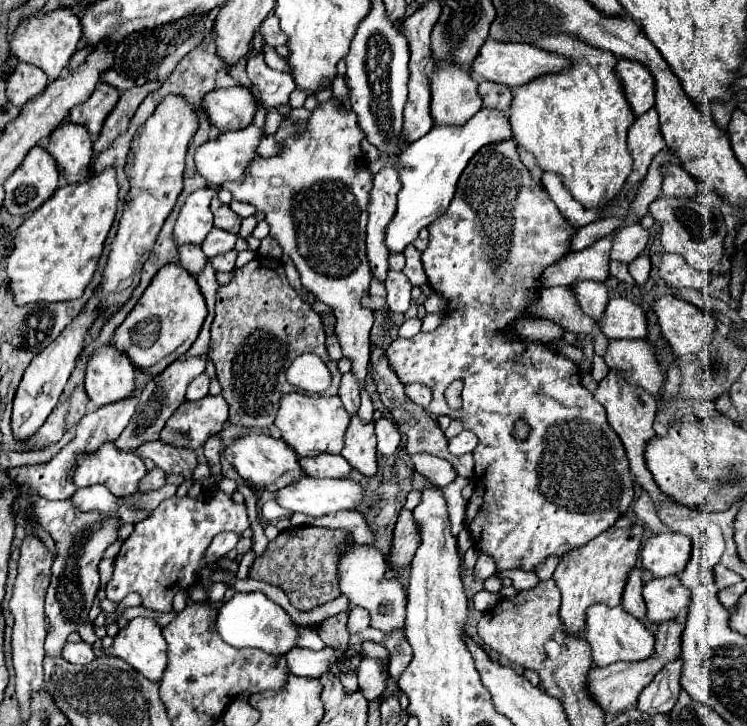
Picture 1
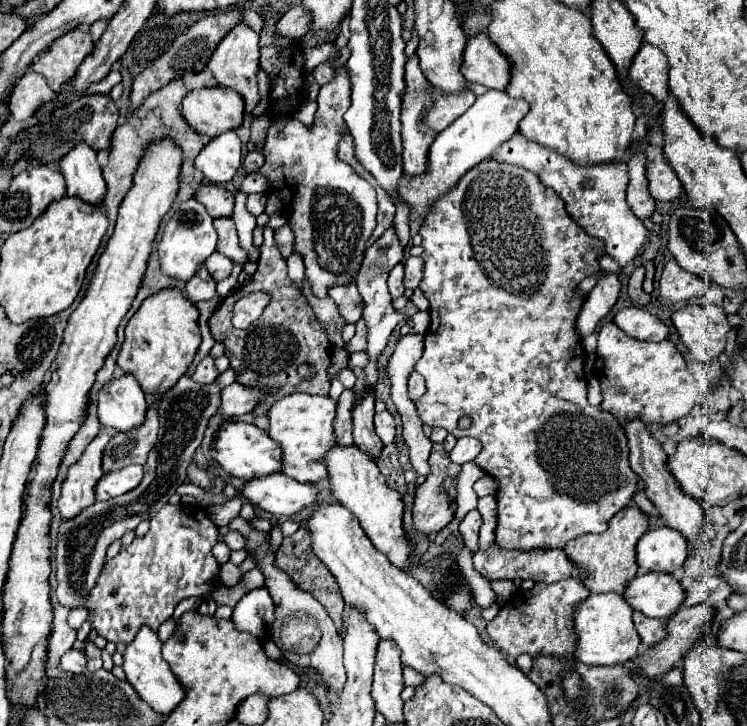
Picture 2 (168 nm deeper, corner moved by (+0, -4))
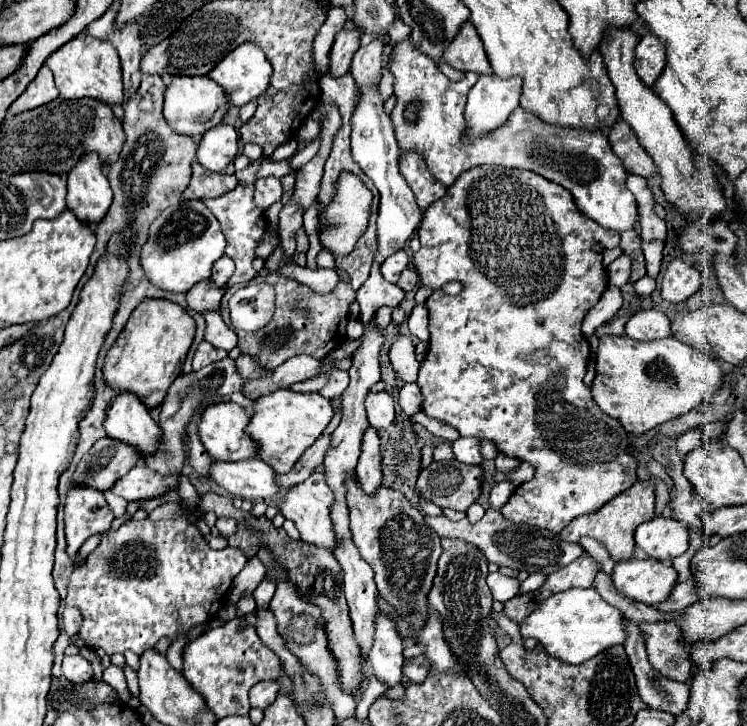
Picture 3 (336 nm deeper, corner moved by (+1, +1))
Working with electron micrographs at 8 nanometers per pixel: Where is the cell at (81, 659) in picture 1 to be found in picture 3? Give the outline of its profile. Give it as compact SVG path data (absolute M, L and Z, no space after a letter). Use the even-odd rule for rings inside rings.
M81 654L65 656L61 670L63 670L63 676L73 684L85 684L93 678L93 666Z

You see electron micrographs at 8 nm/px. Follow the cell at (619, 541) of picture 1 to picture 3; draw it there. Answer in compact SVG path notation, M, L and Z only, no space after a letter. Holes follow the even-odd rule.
M637 480L631 488L627 488L625 492L617 494L615 498L611 498L605 506L601 506L601 510L585 514L585 516L577 516L573 518L563 530L561 530L561 538L567 542L577 542L581 536L591 536L599 542L605 544L609 556L619 562L619 560L629 560L633 556L633 532L635 528L645 522L651 520L655 516L655 484L651 488L651 494L643 494L647 488L651 486L649 480Z

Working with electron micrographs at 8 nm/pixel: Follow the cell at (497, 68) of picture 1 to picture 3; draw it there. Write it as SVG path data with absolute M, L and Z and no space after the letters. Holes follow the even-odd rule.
M467 20L461 24L457 36L449 42L443 54L445 62L461 72L477 72L491 74L491 64L483 50L483 42L475 30L475 26Z

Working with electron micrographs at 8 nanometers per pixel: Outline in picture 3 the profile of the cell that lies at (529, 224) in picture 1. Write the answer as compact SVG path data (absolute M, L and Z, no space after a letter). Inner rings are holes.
M479 166L461 174L455 180L455 184L447 188L445 198L433 202L433 206L425 210L419 226L419 240L421 240L421 248L419 252L413 254L413 266L421 278L421 284L433 288L433 294L425 302L429 310L429 332L431 332L429 352L419 368L419 380L417 380L421 394L425 398L423 410L427 412L427 416L457 428L461 436L493 440L499 452L535 466L535 478L517 486L511 500L501 508L505 518L517 524L529 524L529 526L561 532L561 528L565 528L573 518L599 510L603 502L609 502L613 496L633 486L637 482L637 460L627 452L629 434L621 430L619 422L613 422L613 418L601 414L601 410L593 402L593 396L589 398L589 388L585 388L583 384L591 348L589 348L589 340L581 332L581 322L585 314L599 302L603 290L607 288L607 270L603 268L603 254L595 250L595 244L599 244L601 248L615 248L619 246L619 234L603 226L597 226L597 222L591 222L591 218L579 212L579 208L573 202L573 194L569 190L535 172L509 170L503 166ZM453 280L463 284L463 290L457 296L449 296L441 290L443 284Z

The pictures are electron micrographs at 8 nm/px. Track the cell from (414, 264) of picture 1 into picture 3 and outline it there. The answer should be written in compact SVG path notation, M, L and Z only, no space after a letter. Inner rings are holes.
M409 266L409 268L405 268L405 270L401 272L401 278L399 278L397 286L399 286L403 292L411 292L411 290L415 288L415 284L417 284L417 272Z

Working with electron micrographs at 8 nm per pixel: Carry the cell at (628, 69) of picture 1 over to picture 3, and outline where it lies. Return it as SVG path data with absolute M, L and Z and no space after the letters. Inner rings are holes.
M647 32L639 40L639 44L635 48L635 62L633 62L633 66L635 66L637 76L647 86L653 86L655 80L659 78L659 74L663 72L665 64L667 64L665 60L667 60L665 58L665 42L659 36Z

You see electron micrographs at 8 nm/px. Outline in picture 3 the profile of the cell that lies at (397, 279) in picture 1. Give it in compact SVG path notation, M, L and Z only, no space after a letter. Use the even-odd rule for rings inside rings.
M399 250L397 254L389 256L389 258L383 262L381 272L383 272L383 276L385 276L389 282L395 284L395 282L399 280L399 274L401 274L407 266L409 266L409 256L407 256L405 250Z

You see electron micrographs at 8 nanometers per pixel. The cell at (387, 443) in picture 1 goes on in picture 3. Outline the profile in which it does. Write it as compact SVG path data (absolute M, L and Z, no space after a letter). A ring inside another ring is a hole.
M369 392L365 400L365 408L367 408L369 424L373 428L387 428L395 418L393 398L387 392Z

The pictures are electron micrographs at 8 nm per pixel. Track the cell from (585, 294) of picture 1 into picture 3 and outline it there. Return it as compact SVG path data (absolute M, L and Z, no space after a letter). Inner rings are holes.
M603 336L597 348L597 374L591 394L601 412L619 420L629 434L645 434L707 402L723 388L723 378L725 372L715 356L677 338L637 342L627 336Z

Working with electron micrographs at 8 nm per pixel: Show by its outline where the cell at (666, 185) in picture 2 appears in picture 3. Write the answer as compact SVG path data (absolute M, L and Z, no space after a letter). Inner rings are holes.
M617 118L617 122L611 126L611 132L607 136L613 152L621 158L623 166L627 172L631 174L639 174L643 178L653 176L657 172L653 160L649 158L649 154L639 146L635 134L631 132L631 128Z

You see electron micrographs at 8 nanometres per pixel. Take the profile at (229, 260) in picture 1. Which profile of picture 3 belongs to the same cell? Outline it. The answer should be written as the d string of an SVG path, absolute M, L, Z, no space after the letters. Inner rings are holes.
M223 256L221 260L217 260L217 266L213 266L213 274L211 274L211 280L217 284L217 286L223 286L227 282L227 278L233 274L235 270L235 264L229 256Z

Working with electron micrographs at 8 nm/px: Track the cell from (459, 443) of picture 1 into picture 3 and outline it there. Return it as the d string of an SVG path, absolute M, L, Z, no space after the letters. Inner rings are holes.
M459 438L453 442L455 458L463 464L481 464L483 456L479 452L479 438Z

